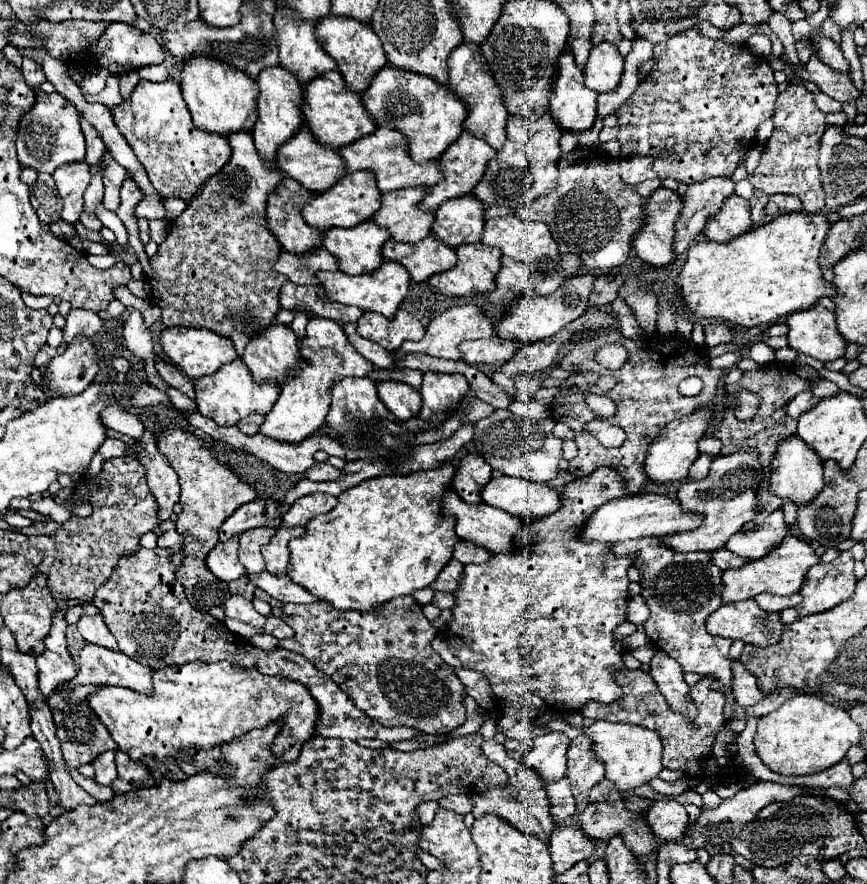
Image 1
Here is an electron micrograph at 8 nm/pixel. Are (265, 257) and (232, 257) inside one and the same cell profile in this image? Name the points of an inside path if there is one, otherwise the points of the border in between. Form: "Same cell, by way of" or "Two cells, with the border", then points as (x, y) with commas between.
Same cell, by way of (251, 260)

